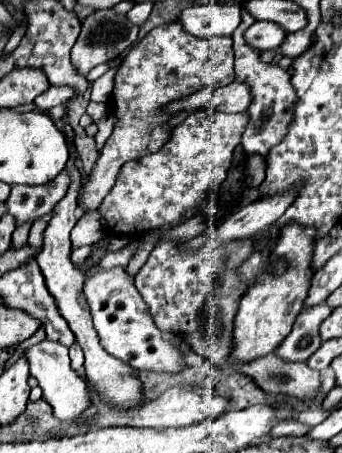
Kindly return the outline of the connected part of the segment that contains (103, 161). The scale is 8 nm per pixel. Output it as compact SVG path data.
M181 22L161 24L153 28L143 40L139 40L115 74L115 88L111 94L111 106L117 116L115 128L89 176L89 184L83 192L81 208L95 210L109 194L121 166L129 160L157 152L171 134L167 124L173 114L165 112L169 102L187 98L197 88L219 88L235 80L233 70L233 40L231 36L197 38L183 30Z

